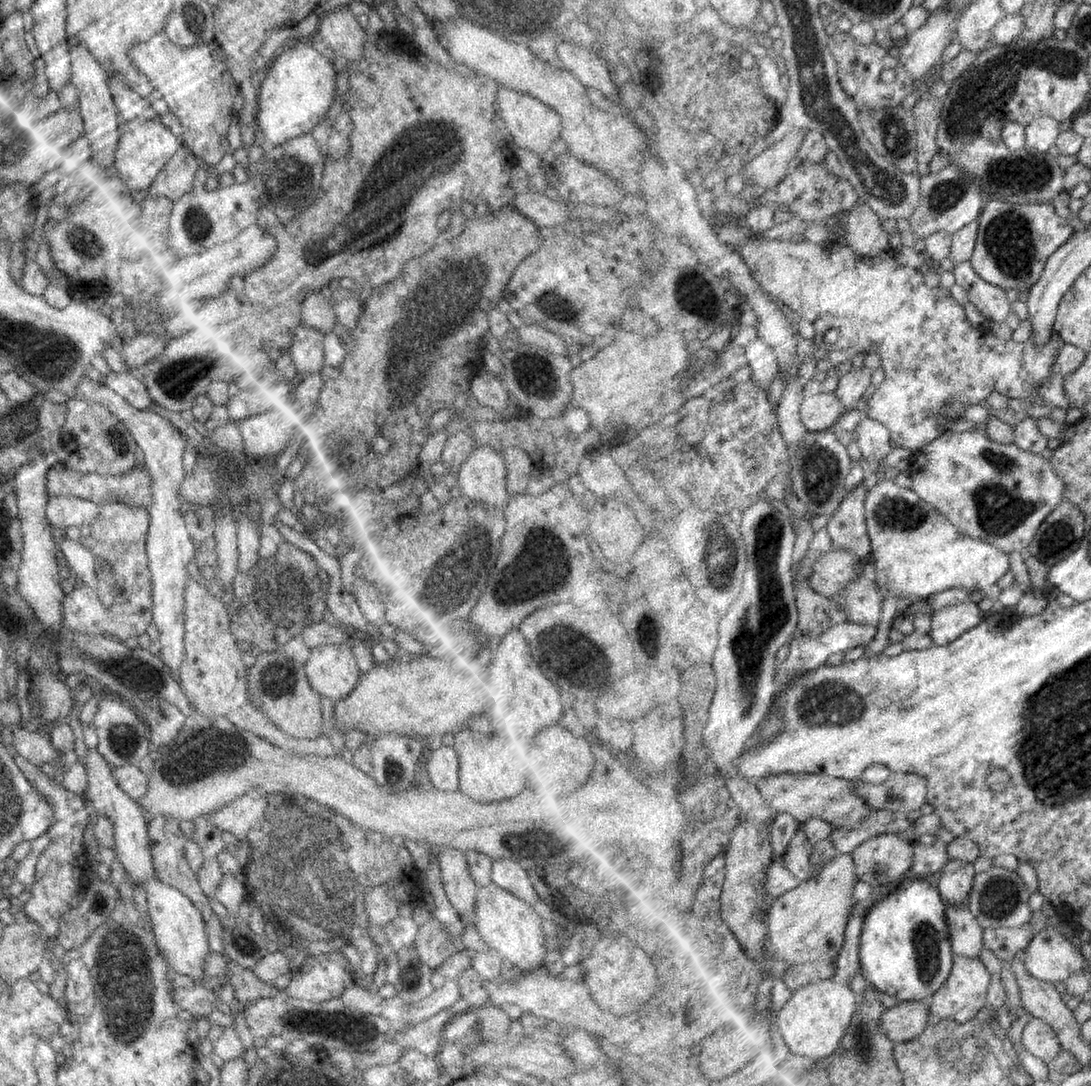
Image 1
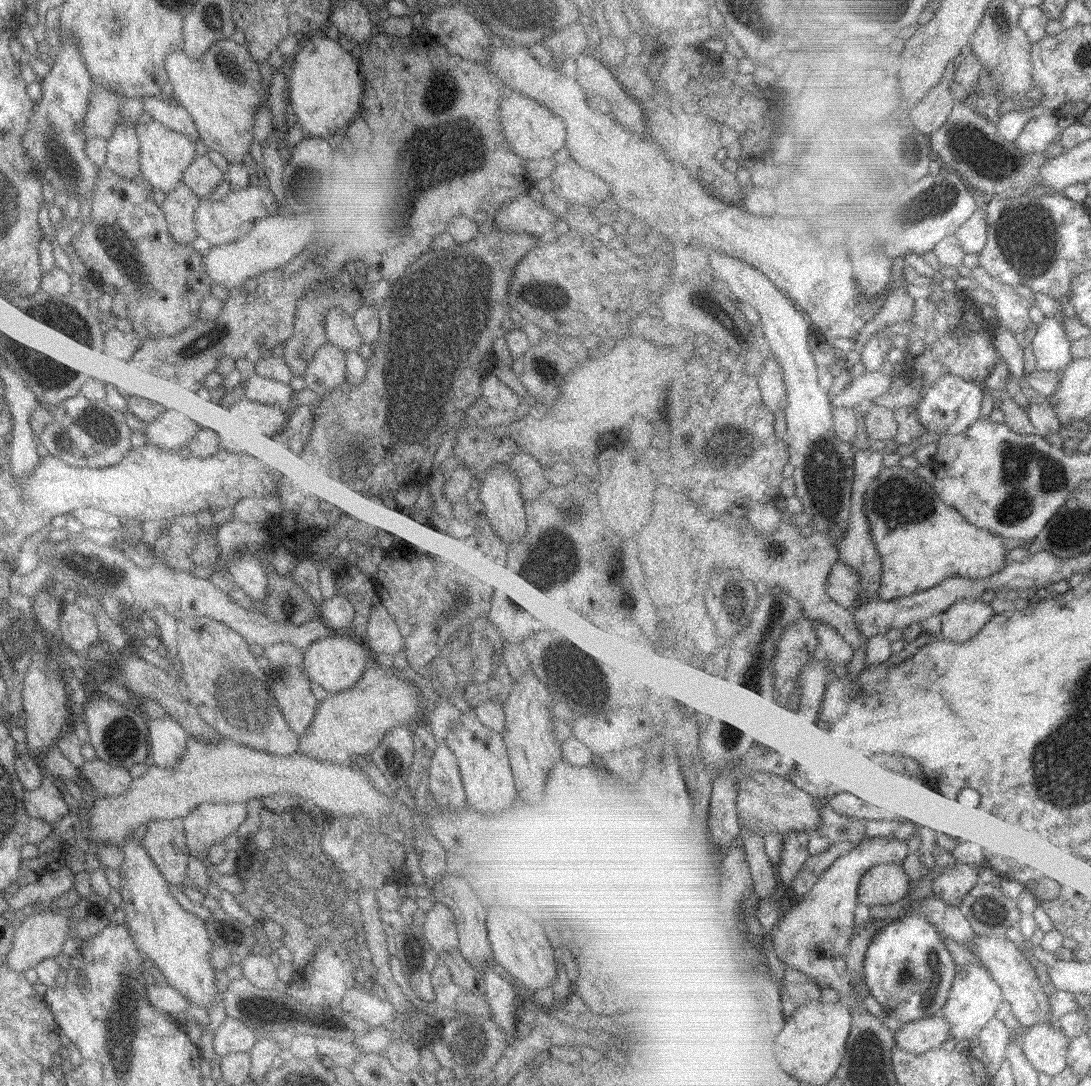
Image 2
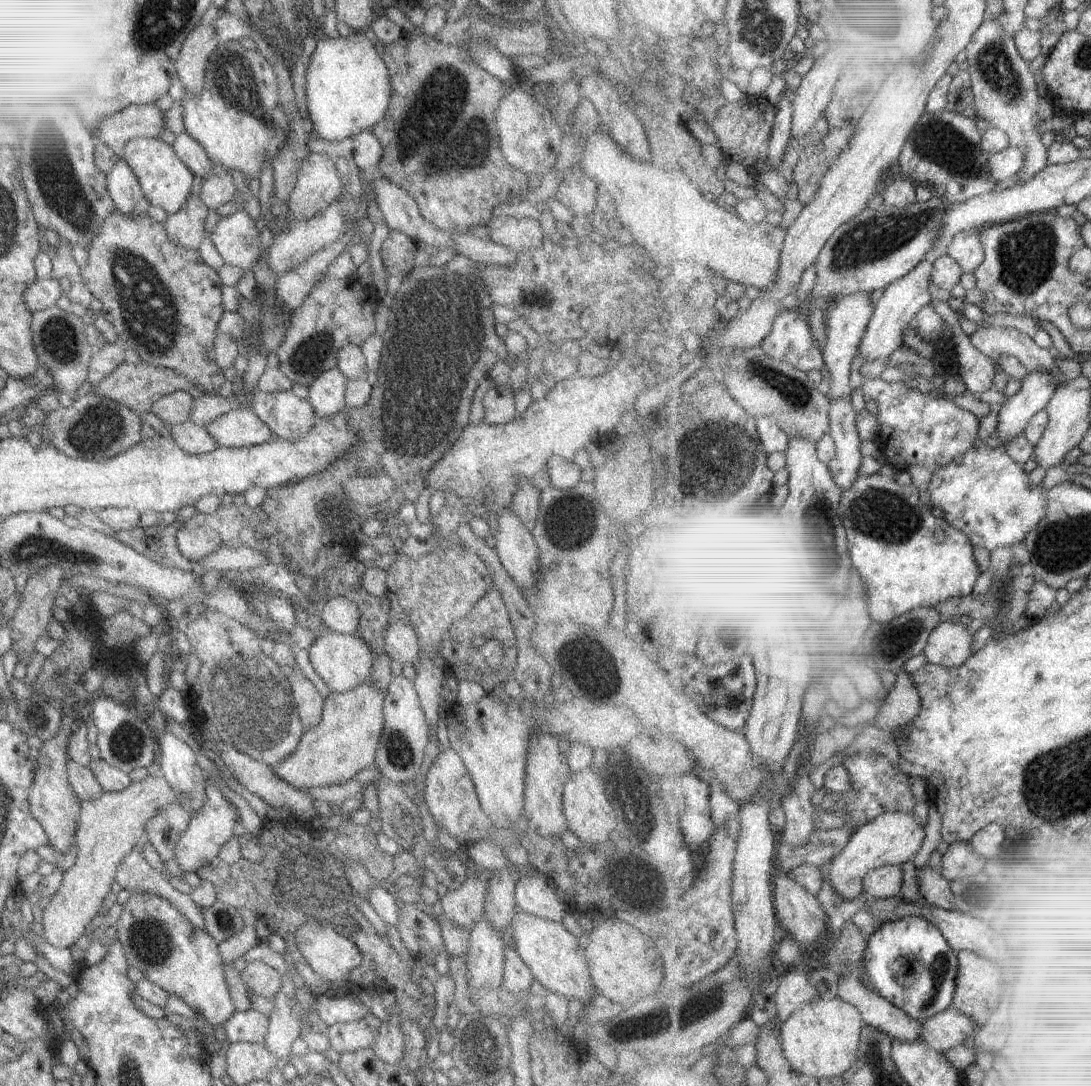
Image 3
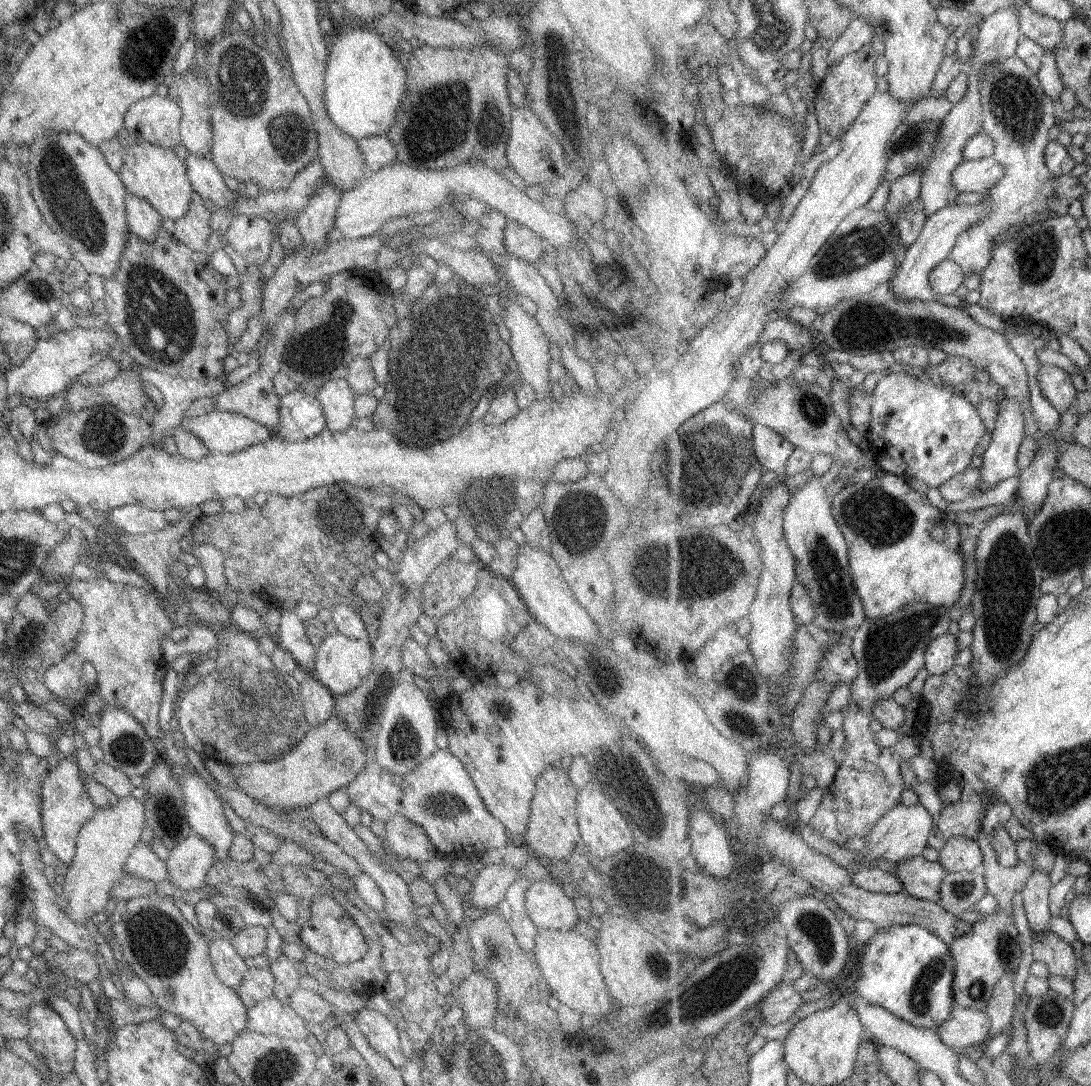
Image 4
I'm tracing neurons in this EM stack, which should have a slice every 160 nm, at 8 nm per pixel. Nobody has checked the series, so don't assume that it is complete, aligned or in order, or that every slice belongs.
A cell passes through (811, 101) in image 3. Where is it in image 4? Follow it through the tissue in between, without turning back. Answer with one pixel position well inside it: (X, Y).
(860, 34)

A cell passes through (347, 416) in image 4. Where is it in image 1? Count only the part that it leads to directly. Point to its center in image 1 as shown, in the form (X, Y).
(306, 349)

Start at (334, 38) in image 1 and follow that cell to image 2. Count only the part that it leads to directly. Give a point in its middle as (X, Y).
(348, 16)

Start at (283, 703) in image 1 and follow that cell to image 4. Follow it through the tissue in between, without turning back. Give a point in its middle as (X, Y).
(316, 699)

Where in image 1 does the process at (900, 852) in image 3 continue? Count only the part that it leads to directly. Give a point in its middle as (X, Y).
(809, 924)

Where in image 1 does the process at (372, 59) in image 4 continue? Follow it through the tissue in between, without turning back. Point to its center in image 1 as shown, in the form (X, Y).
(296, 95)

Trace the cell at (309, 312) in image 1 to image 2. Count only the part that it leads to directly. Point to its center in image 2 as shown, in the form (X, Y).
(340, 330)

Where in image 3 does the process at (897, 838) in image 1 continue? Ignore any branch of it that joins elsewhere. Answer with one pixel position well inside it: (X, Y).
(887, 881)

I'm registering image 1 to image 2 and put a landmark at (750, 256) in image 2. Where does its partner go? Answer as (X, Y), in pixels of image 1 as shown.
(741, 259)

